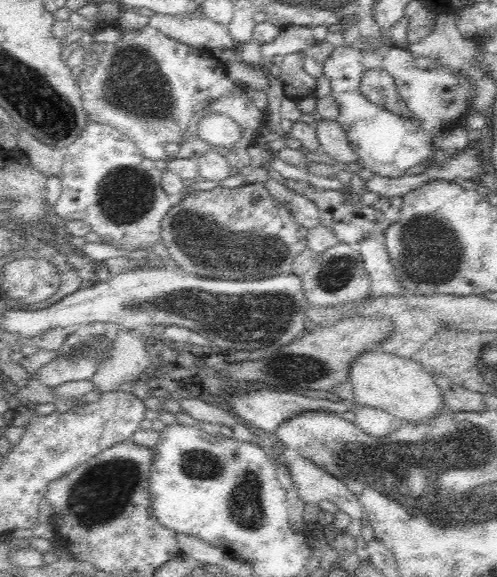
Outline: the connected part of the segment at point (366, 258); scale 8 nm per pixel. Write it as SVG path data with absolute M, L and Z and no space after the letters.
M378 231L373 235L366 235L355 245L371 278L371 296L409 296L399 286L385 242L384 235Z

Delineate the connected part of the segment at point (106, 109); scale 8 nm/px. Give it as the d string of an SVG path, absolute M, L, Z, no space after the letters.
M118 23L113 24L119 32L117 44L95 43L98 63L90 67L85 66L76 76L83 98L83 109L92 122L108 124L128 136L144 158L153 161L169 160L165 148L172 143L186 144L186 152L182 156L185 159L217 150L198 138L198 124L208 114L229 116L241 128L242 138L257 132L260 123L266 120L262 111L248 98L245 88L234 83L226 75L224 66L216 57L206 58L200 50L171 39L149 24L140 30L126 30Z

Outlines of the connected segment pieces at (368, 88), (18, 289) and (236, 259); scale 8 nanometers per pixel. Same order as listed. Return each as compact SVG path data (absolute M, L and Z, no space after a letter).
M376 69L364 72L360 81L360 90L370 102L388 108L397 115L411 116L394 79L386 71Z
M24 256L24 258L5 260L4 270L2 270L2 286L10 300L14 300L16 304L29 305L44 302L50 299L52 295L59 289L61 276L57 266L49 260L43 258L32 258Z
M244 169L245 185L235 188L221 185L208 191L193 191L172 206L161 222L161 243L171 260L171 266L200 278L224 280L264 280L276 275L292 273L296 256L307 248L308 229L302 228L292 216L290 209L276 203L263 182L254 182L256 176L245 178L252 172Z

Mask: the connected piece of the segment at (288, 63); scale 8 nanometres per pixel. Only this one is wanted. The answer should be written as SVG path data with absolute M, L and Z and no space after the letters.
M301 51L283 58L282 71L287 72L283 83L283 93L294 102L313 96L317 80L304 71Z

